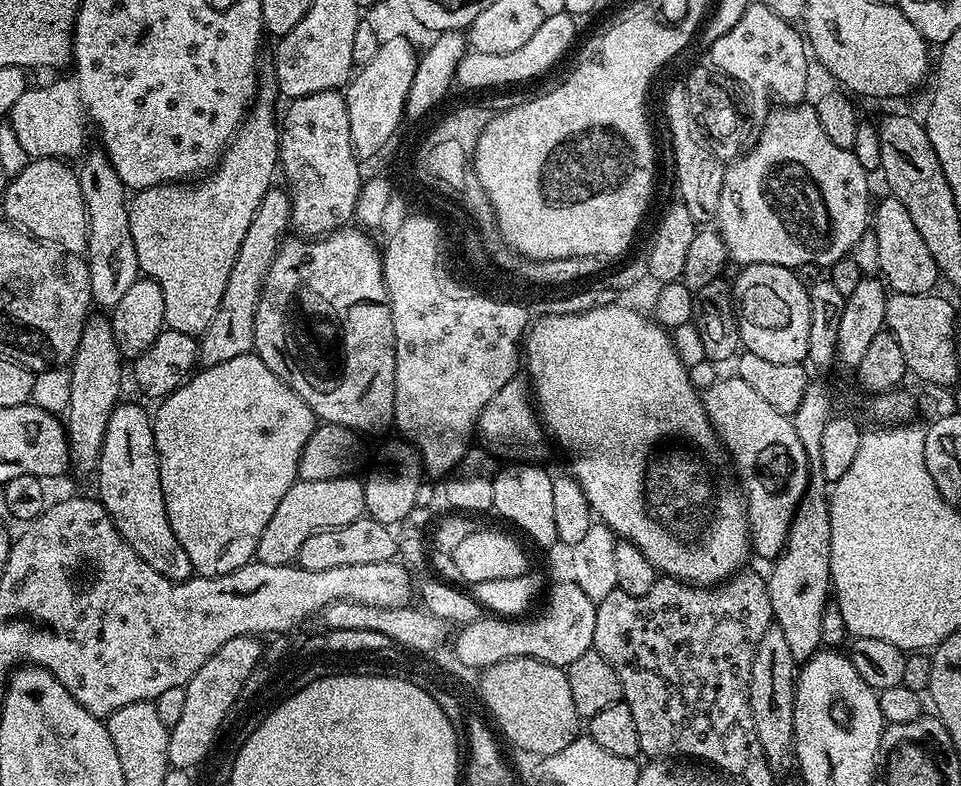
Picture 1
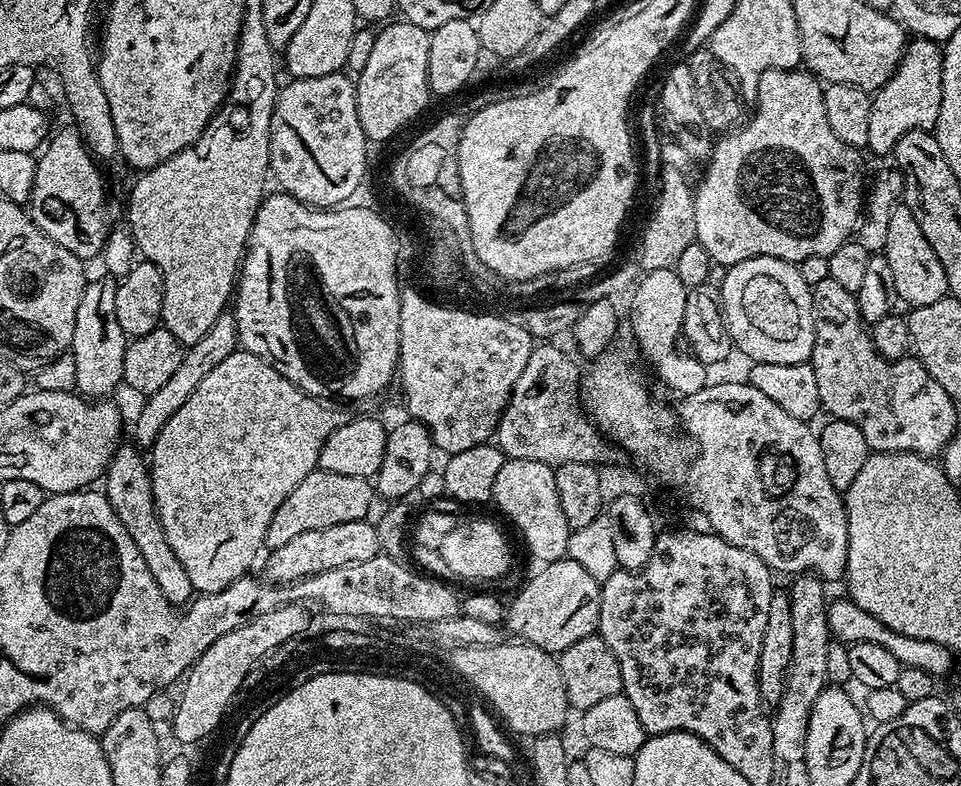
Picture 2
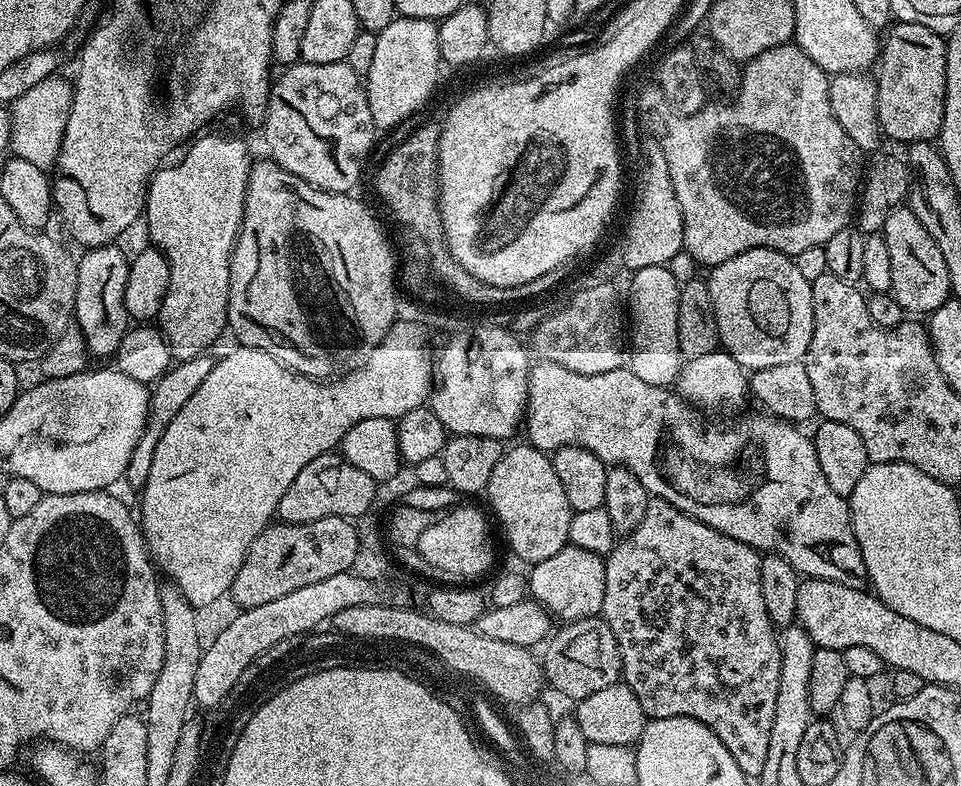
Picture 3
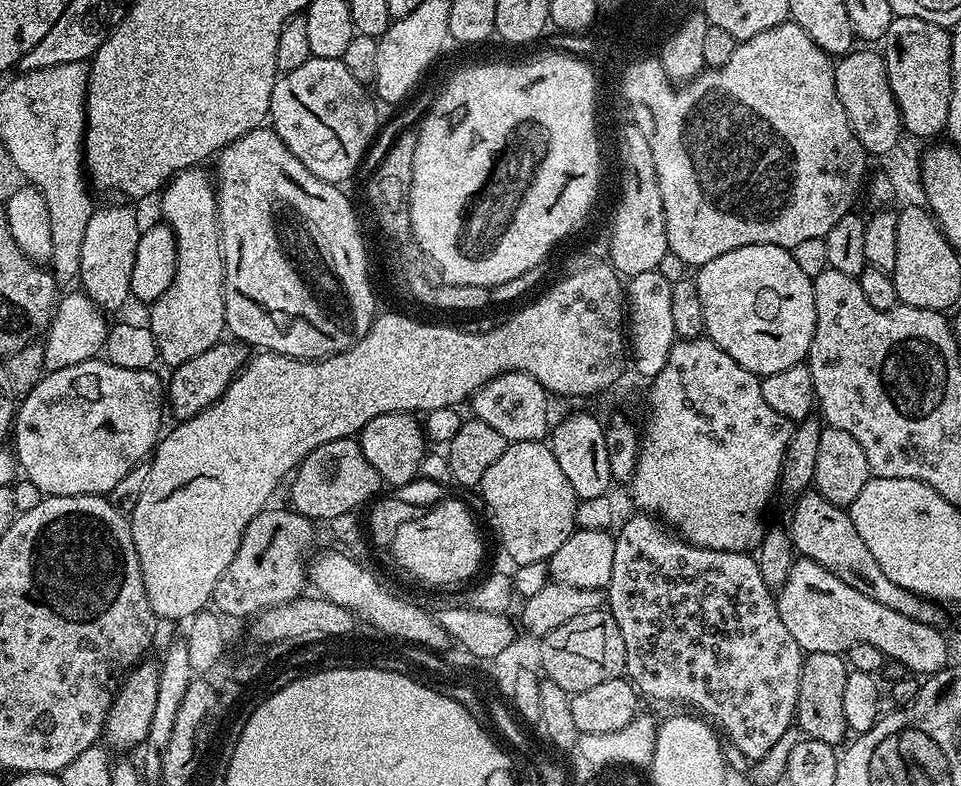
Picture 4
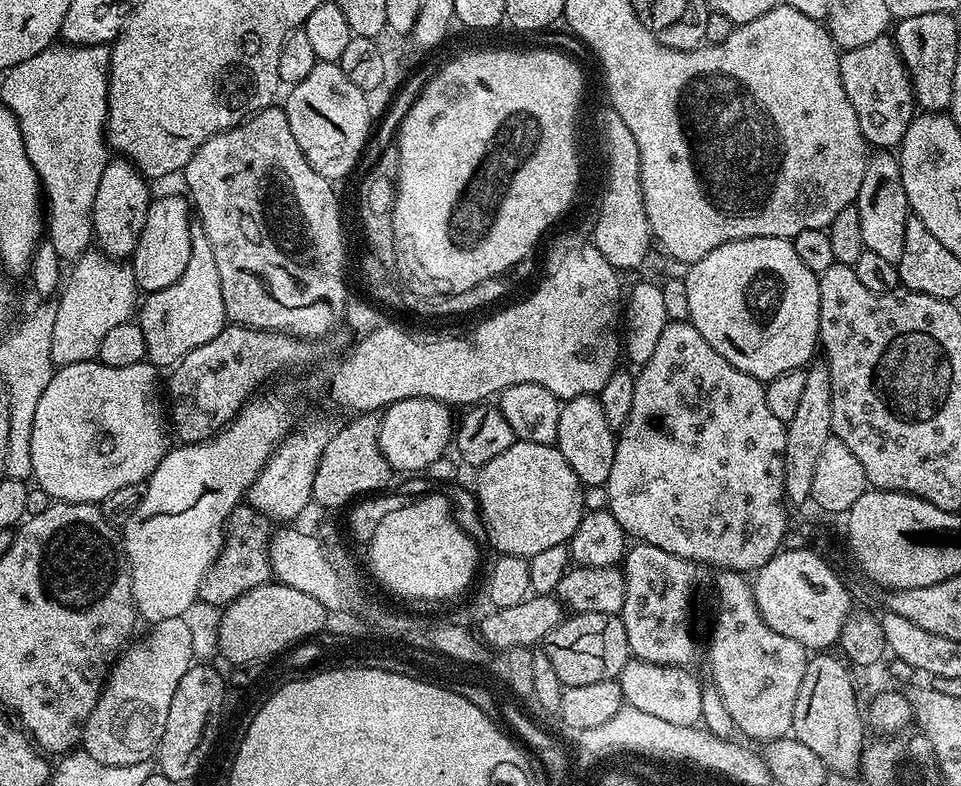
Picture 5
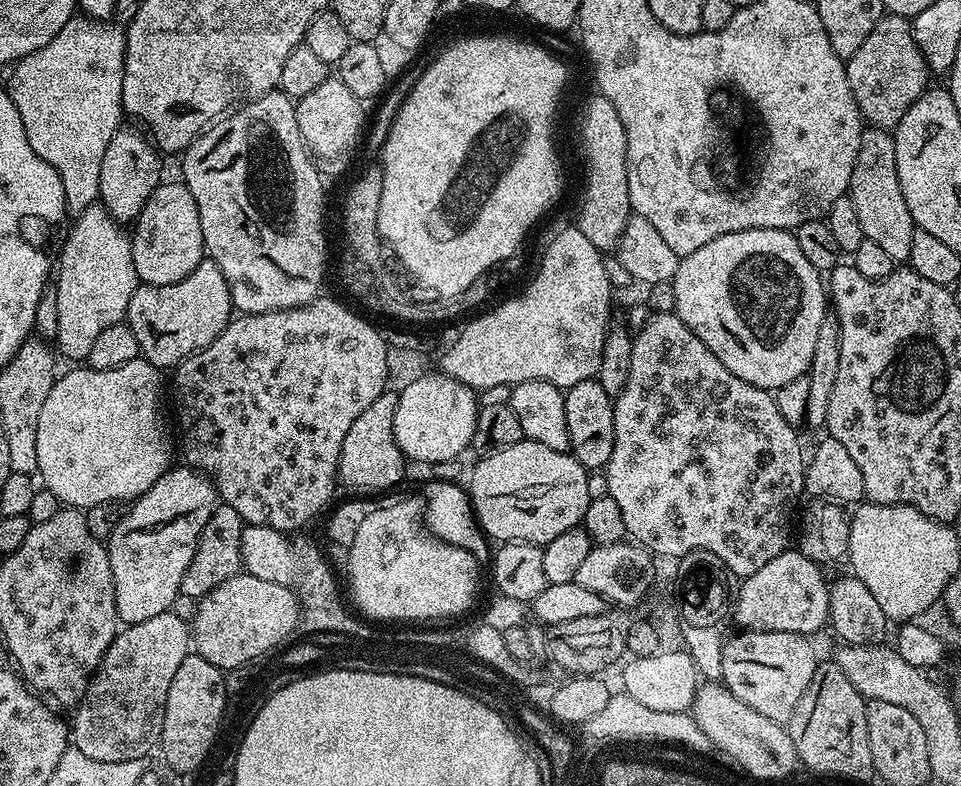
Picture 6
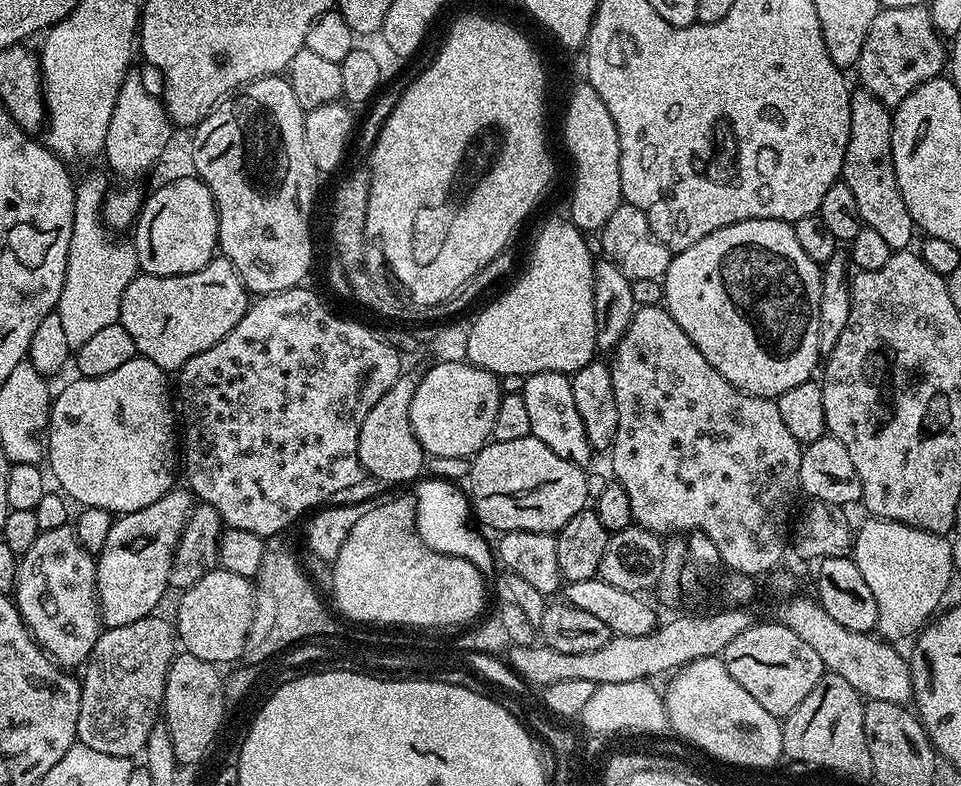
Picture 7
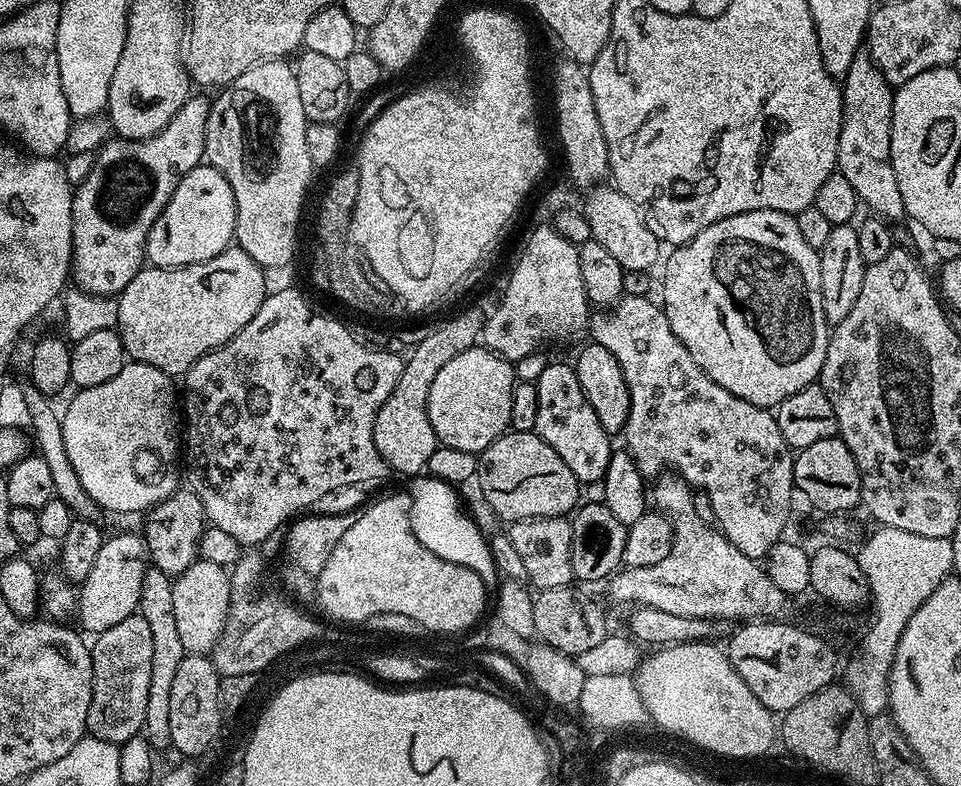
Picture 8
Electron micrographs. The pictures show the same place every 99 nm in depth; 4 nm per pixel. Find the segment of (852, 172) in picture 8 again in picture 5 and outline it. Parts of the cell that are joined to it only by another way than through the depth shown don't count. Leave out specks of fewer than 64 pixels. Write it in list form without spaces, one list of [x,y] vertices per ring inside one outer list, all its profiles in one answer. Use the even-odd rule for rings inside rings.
[[[877,151],[869,159],[854,206],[858,210],[858,218],[862,225],[862,242],[865,249],[899,265],[910,209],[906,190],[902,190],[900,161],[891,151]]]

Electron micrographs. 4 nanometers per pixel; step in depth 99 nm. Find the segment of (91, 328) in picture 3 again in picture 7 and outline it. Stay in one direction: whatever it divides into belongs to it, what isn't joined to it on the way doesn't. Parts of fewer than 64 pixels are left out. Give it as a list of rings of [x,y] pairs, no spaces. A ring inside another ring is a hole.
[[[129,74],[120,87],[118,102],[114,102],[114,114],[110,114],[110,130],[106,130],[102,156],[108,159],[107,171],[113,177],[121,176],[128,180],[124,182],[136,182],[132,180],[146,175],[148,168],[154,167],[163,158],[172,131],[174,125],[168,119],[163,103],[148,93],[147,86],[135,74]]]

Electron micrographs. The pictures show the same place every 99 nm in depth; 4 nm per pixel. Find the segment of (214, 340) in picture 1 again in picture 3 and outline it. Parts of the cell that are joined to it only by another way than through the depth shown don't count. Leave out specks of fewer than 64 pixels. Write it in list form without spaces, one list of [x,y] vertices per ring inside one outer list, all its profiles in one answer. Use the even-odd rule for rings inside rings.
[[[205,354],[173,363],[166,375],[151,385],[146,424],[142,434],[138,437],[133,452],[130,453],[130,462],[124,471],[124,480],[130,487],[136,488],[136,490],[143,489],[144,483],[150,478],[150,466],[154,463],[154,450],[162,439],[166,426],[170,426],[170,422],[174,422],[178,410],[182,410],[182,406],[186,406],[186,402],[190,402],[190,397],[198,391],[198,386],[202,386],[202,382],[206,382],[214,363],[213,357],[210,357],[211,355]]]

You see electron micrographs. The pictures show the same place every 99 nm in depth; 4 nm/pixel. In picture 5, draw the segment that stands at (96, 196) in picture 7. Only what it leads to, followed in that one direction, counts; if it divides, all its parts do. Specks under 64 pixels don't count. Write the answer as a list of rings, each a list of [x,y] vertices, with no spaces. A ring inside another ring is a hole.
[[[88,250],[71,265],[72,273],[67,273],[58,292],[58,318],[54,318],[54,342],[50,342],[53,365],[65,368],[74,362],[86,362],[100,355],[102,338],[113,326],[122,326],[133,319],[138,308],[138,289],[131,267],[127,263],[105,256],[99,250]]]

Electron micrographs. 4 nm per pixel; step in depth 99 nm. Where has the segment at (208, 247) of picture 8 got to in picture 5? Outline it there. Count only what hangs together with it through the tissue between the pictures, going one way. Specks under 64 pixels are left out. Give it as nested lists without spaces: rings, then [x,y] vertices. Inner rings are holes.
[[[183,195],[160,196],[149,203],[146,210],[146,226],[138,238],[138,246],[132,251],[130,267],[141,293],[157,292],[182,278],[182,270],[190,262],[190,204]]]

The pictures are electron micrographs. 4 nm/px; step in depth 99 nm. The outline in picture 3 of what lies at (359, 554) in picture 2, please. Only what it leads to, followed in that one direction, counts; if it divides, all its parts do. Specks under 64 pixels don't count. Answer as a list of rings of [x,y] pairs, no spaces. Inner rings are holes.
[[[342,516],[318,518],[318,522],[305,524],[273,522],[250,546],[232,583],[230,600],[240,610],[262,606],[262,602],[283,598],[301,586],[310,586],[310,582],[342,574],[356,564],[359,546],[355,523]]]

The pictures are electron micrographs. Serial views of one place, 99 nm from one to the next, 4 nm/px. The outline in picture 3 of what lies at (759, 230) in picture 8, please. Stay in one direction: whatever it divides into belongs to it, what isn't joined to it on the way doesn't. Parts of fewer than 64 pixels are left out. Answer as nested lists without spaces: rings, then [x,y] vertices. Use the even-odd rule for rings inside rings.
[[[755,248],[754,250],[746,250],[726,262],[715,265],[709,272],[712,273],[706,276],[706,283],[710,290],[710,302],[714,302],[714,322],[718,326],[718,334],[720,335],[720,344],[722,345],[723,351],[729,352],[745,370],[755,370],[765,368],[766,366],[782,366],[786,362],[803,361],[806,350],[810,346],[810,338],[814,330],[812,282],[806,278],[802,278],[802,274],[798,270],[798,266],[793,257],[786,256],[782,252],[775,252],[769,248]]]

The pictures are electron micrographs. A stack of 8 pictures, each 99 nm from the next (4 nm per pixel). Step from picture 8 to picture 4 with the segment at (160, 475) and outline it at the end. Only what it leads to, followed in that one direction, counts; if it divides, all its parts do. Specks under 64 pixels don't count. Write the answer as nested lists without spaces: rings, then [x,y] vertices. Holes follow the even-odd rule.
[[[97,358],[78,362],[78,366],[66,366],[66,370],[45,371],[39,382],[19,401],[16,410],[14,421],[16,459],[26,479],[34,482],[34,486],[38,486],[38,490],[44,496],[103,496],[110,490],[114,490],[114,486],[118,486],[118,482],[122,482],[122,478],[126,478],[126,474],[130,474],[135,468],[141,467],[151,457],[162,436],[160,423],[164,420],[164,412],[166,416],[166,384],[162,376],[160,380],[159,374],[152,368],[126,370],[122,366],[109,364],[107,359]]]

